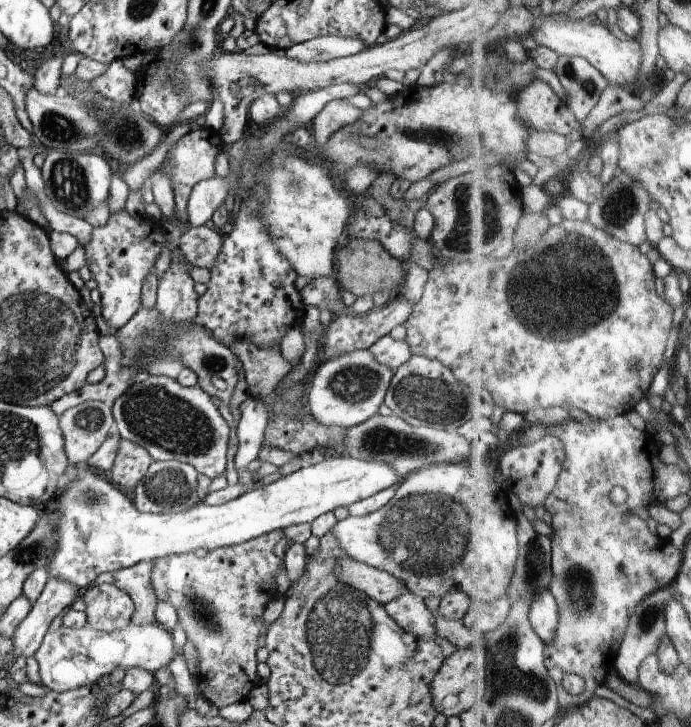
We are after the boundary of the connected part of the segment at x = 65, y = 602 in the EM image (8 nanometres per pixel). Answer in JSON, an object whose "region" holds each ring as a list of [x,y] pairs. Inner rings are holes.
{"region":[[[49,577],[45,584],[44,590],[40,593],[40,596],[36,599],[36,602],[31,606],[28,616],[20,623],[20,626],[16,629],[15,635],[12,638],[15,648],[16,658],[20,655],[29,657],[35,654],[40,648],[44,637],[49,631],[48,627],[50,623],[58,614],[62,614],[68,606],[72,606],[79,596],[81,596],[83,590],[73,582],[58,577]]]}

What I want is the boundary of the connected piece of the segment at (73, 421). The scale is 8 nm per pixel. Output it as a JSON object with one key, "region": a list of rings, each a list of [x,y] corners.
{"region":[[[88,401],[73,406],[59,417],[65,438],[67,459],[75,466],[84,464],[107,439],[110,426],[115,423],[110,405],[102,401]]]}

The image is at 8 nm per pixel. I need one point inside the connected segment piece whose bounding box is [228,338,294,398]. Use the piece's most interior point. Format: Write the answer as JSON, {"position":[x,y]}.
{"position":[264,367]}

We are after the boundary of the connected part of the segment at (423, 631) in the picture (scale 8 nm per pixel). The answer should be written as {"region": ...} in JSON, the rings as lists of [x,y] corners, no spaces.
{"region":[[[406,591],[396,600],[385,604],[386,612],[406,631],[422,640],[438,639],[435,622],[436,616],[424,604],[424,598],[411,591]]]}

